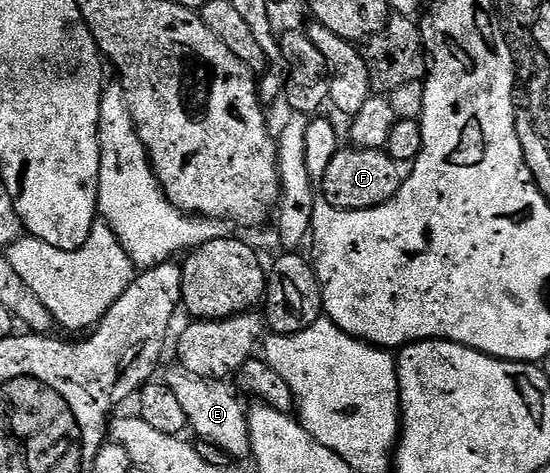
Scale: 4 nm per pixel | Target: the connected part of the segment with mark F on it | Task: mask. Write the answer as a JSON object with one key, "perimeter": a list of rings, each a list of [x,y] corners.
{"perimeter":[[[339,148],[338,154],[332,159],[328,171],[324,174],[320,193],[325,204],[331,209],[364,211],[375,209],[392,200],[400,191],[404,180],[404,173],[399,163],[381,149],[349,148]]]}

